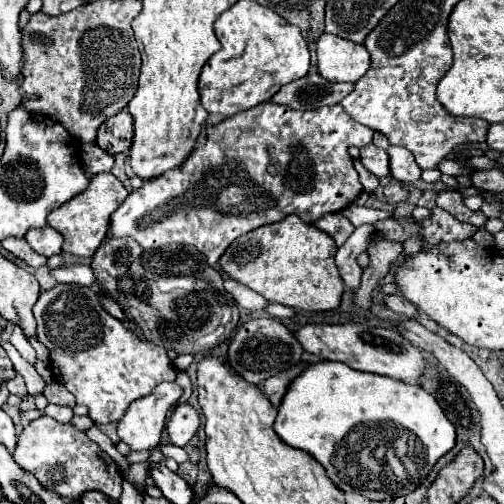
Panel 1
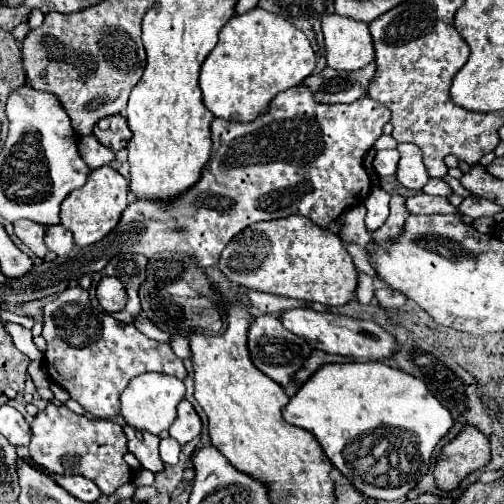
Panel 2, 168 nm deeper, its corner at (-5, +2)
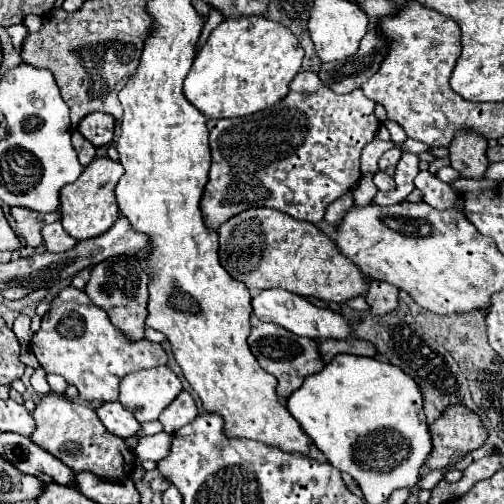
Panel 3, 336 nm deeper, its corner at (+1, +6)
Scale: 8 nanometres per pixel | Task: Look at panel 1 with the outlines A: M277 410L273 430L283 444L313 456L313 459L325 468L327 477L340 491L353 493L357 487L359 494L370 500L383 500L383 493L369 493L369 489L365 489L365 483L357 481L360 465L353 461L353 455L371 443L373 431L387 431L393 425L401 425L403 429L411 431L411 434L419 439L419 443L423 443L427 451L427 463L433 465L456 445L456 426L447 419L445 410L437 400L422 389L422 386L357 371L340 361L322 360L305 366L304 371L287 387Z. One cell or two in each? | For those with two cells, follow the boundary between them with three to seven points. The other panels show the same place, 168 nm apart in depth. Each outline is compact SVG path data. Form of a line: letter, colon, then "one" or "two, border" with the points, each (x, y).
A: one

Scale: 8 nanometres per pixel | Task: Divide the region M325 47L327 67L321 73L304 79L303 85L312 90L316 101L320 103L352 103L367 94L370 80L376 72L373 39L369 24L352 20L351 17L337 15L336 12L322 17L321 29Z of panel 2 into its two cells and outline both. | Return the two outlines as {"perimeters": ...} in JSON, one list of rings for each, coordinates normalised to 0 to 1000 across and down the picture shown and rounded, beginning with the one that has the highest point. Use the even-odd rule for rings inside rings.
{"perimeters":[[[[669,30],[639,34],[637,58],[649,131],[681,143],[718,137],[744,121],[732,48]]],[[[744,121],[696,143],[681,143],[649,131],[637,145],[603,157],[601,169],[619,179],[625,198],[635,204],[690,206],[728,187],[746,137]]]]}

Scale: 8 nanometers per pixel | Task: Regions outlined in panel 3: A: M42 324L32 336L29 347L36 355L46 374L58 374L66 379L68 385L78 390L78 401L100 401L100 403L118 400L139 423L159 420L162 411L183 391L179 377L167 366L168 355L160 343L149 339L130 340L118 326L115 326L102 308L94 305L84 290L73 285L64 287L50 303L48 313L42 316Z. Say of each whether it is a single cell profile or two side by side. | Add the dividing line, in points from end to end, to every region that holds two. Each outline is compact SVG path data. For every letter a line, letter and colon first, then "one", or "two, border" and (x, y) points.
A: two, border (166, 365), (162, 364), (128, 372), (119, 381), (118, 399)

